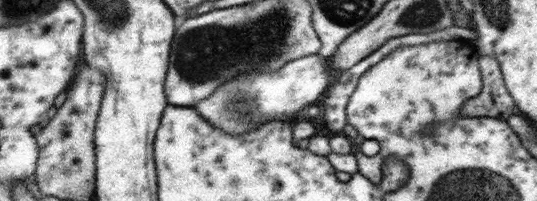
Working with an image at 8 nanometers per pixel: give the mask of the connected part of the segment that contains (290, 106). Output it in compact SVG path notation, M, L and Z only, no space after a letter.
M310 54L292 60L278 71L256 74L244 73L216 88L208 98L196 102L194 109L214 127L224 128L226 132L246 132L272 119L292 121L300 110L318 104L325 98L326 90L334 82L334 71L329 66L328 57Z

